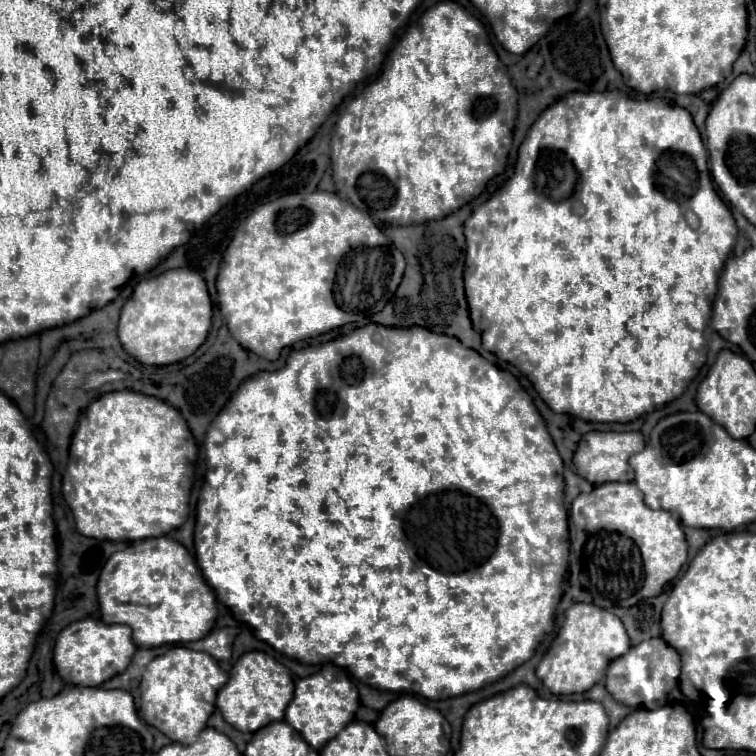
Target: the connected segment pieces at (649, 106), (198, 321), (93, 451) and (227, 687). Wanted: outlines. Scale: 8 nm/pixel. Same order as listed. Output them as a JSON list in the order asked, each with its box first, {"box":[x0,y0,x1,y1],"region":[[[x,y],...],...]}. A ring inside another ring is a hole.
[{"box":[464,90,738,422],"region":[[[622,90],[572,92],[538,116],[518,148],[514,176],[464,222],[464,286],[472,326],[482,338],[482,348],[496,354],[500,360],[514,364],[522,374],[526,374],[540,398],[554,412],[570,414],[588,422],[636,420],[666,402],[676,400],[696,376],[696,360],[700,356],[700,348],[704,346],[704,328],[710,320],[718,278],[736,242],[736,234],[738,228],[732,212],[714,190],[708,172],[708,152],[688,110],[672,104],[668,98],[634,100]],[[688,212],[694,212],[698,218],[696,228],[688,224]]]},{"box":[118,268,212,366],"region":[[[174,268],[150,280],[142,280],[134,288],[134,294],[130,296],[130,300],[124,304],[120,312],[118,338],[124,350],[130,356],[134,356],[138,362],[146,366],[166,366],[192,356],[198,350],[198,346],[206,340],[210,326],[212,326],[212,302],[210,302],[203,276],[190,268]]]},{"box":[62,390,198,542],"region":[[[132,390],[102,394],[82,414],[69,452],[62,494],[82,536],[133,542],[164,536],[186,522],[198,446],[188,424],[170,404]]]},{"box":[216,652,294,732],"region":[[[264,652],[242,654],[230,670],[230,680],[218,690],[216,708],[222,712],[224,720],[240,732],[256,732],[270,722],[284,720],[284,710],[294,694],[294,680],[286,666],[276,662]]]}]

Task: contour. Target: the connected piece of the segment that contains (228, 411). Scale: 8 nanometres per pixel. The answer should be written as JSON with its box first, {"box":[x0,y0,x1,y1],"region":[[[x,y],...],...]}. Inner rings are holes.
{"box":[194,324,569,700],"region":[[[366,324],[356,328],[354,332],[341,335],[333,340],[318,345],[310,345],[302,349],[293,349],[286,360],[285,366],[279,370],[269,372],[263,371],[250,376],[244,380],[238,388],[238,392],[228,400],[228,406],[214,418],[214,422],[208,428],[203,443],[206,452],[206,476],[204,484],[200,488],[198,496],[198,518],[196,518],[196,528],[194,530],[195,559],[202,570],[204,580],[208,586],[218,594],[216,598],[224,604],[236,618],[240,618],[243,623],[253,630],[256,638],[268,642],[272,648],[278,652],[300,660],[304,664],[324,664],[332,662],[336,666],[346,668],[354,678],[380,688],[380,690],[392,690],[392,692],[412,692],[430,700],[442,700],[442,698],[452,698],[460,696],[472,690],[482,688],[484,684],[496,682],[498,678],[506,676],[520,664],[524,664],[536,650],[538,642],[544,638],[548,630],[554,626],[554,610],[564,593],[564,575],[568,571],[569,557],[569,529],[568,512],[562,500],[564,500],[564,464],[562,458],[546,430],[544,418],[538,414],[532,398],[528,392],[520,386],[520,382],[506,370],[496,370],[494,364],[484,360],[476,350],[470,350],[460,344],[460,340],[446,336],[446,334],[436,334],[430,330],[424,330],[420,326],[412,328],[394,328],[394,326],[380,326],[380,324]]]}

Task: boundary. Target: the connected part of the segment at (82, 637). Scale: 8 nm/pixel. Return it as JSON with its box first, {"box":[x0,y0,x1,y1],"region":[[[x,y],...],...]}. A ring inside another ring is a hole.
{"box":[54,618,136,686],"region":[[[84,618],[72,622],[58,634],[54,646],[54,664],[64,682],[76,686],[98,686],[124,672],[134,652],[136,644],[132,642],[132,630],[128,630],[128,626],[108,626],[102,620]]]}

